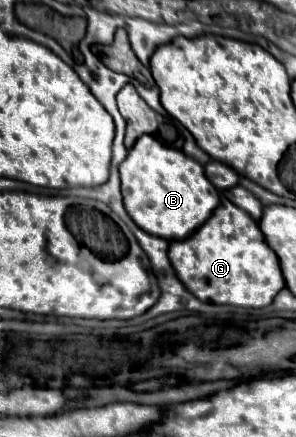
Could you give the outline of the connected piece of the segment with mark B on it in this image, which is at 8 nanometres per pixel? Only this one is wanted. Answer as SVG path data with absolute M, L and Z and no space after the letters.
M152 136L138 138L120 166L124 208L130 218L148 234L182 240L194 234L218 206L218 190L210 184L204 168L180 150L166 148Z

